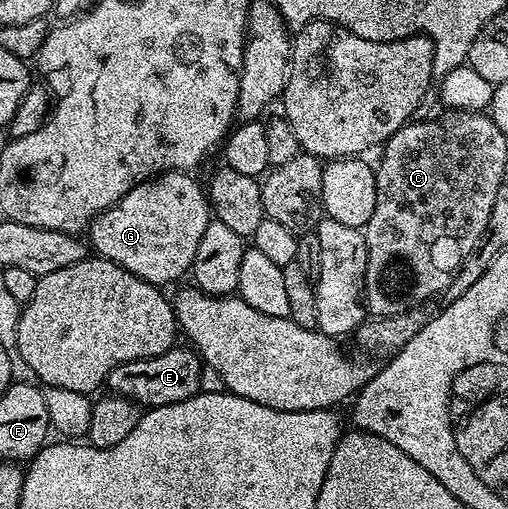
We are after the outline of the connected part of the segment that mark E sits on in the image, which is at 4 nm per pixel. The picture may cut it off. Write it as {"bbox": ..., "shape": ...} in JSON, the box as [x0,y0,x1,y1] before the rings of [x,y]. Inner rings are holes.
{"bbox":[106,347,203,407],"shape":[[[173,347],[167,349],[162,355],[154,355],[150,359],[138,359],[137,361],[122,363],[118,367],[114,367],[114,371],[110,371],[106,382],[107,388],[113,394],[131,398],[140,407],[182,403],[186,399],[190,399],[200,392],[203,366],[195,348],[180,348]]]}

